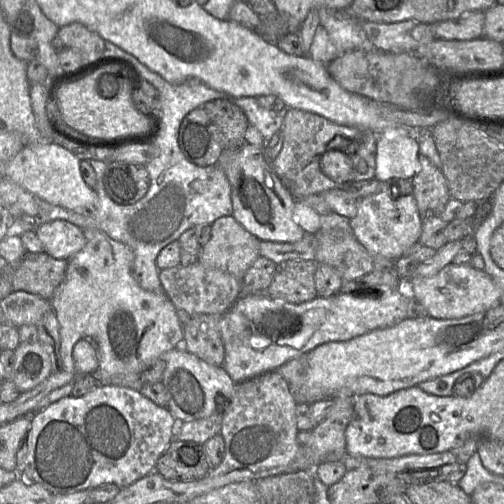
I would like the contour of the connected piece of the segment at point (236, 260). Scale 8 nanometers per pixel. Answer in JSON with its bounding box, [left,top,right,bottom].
[198,216,260,279]

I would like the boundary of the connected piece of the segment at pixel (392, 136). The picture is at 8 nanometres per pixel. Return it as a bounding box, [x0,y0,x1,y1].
[375,129,419,180]

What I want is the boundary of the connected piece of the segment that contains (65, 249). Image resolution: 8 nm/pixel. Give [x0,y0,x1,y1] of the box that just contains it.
[35,220,86,260]

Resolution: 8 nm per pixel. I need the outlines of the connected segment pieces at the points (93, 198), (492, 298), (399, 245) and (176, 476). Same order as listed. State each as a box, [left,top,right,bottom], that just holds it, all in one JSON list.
[[1,141,99,213],[404,263,501,319],[350,191,422,263],[155,439,211,482]]

